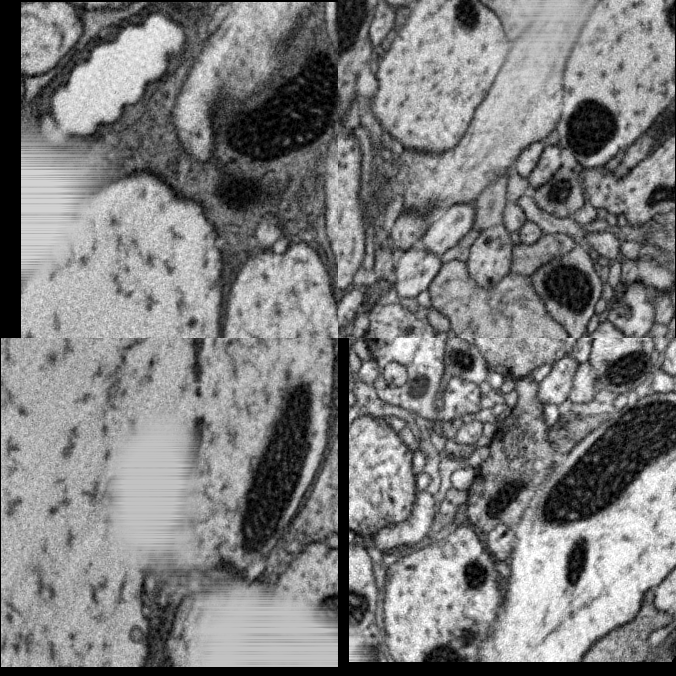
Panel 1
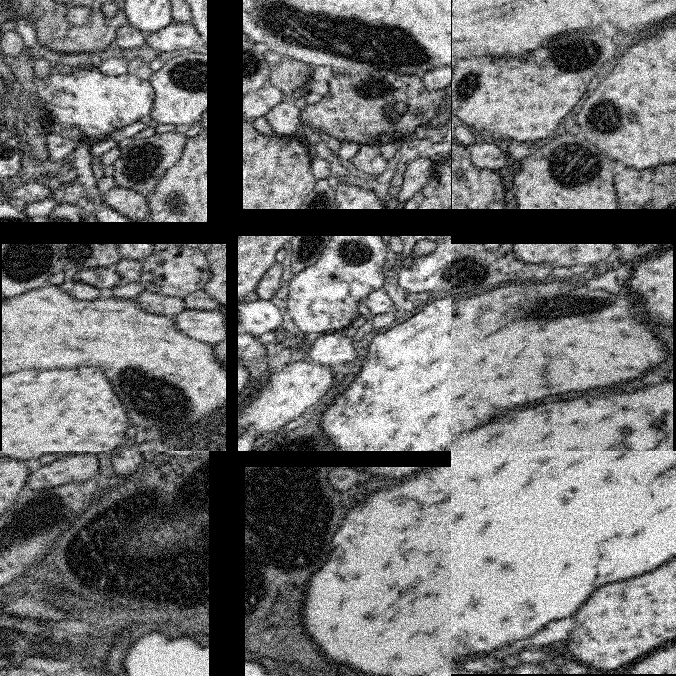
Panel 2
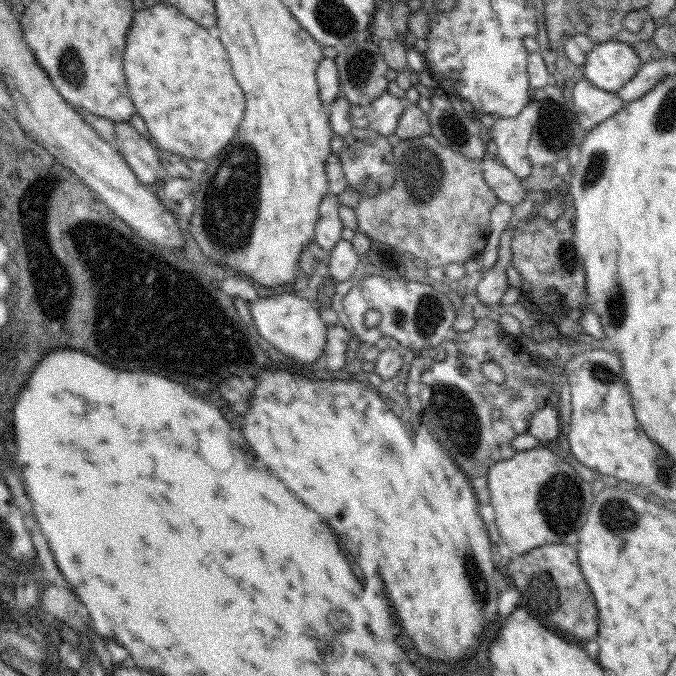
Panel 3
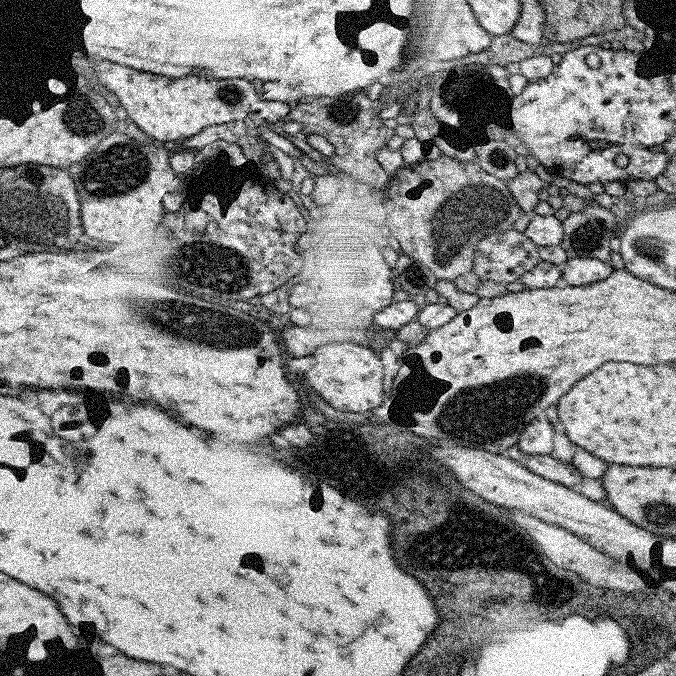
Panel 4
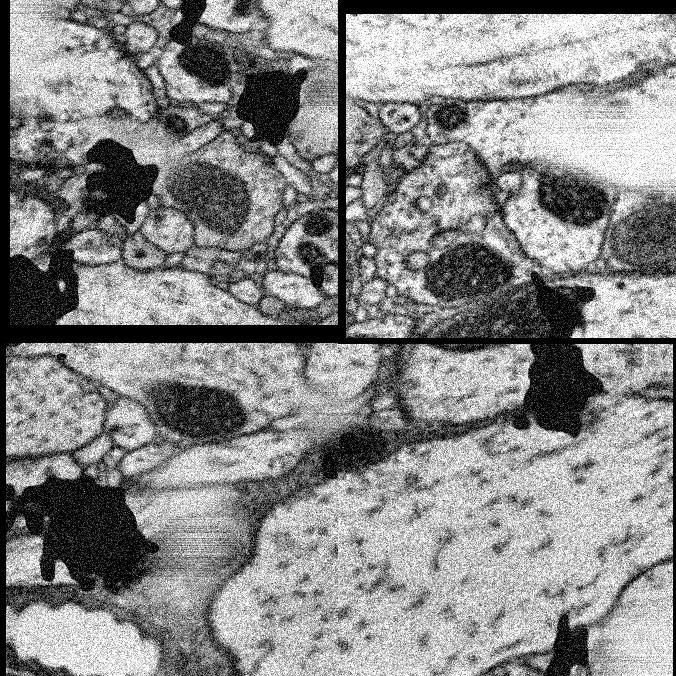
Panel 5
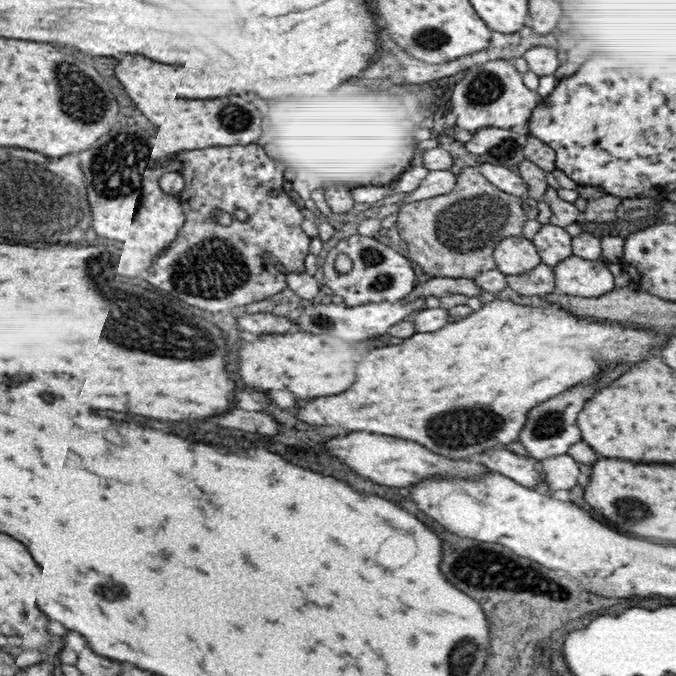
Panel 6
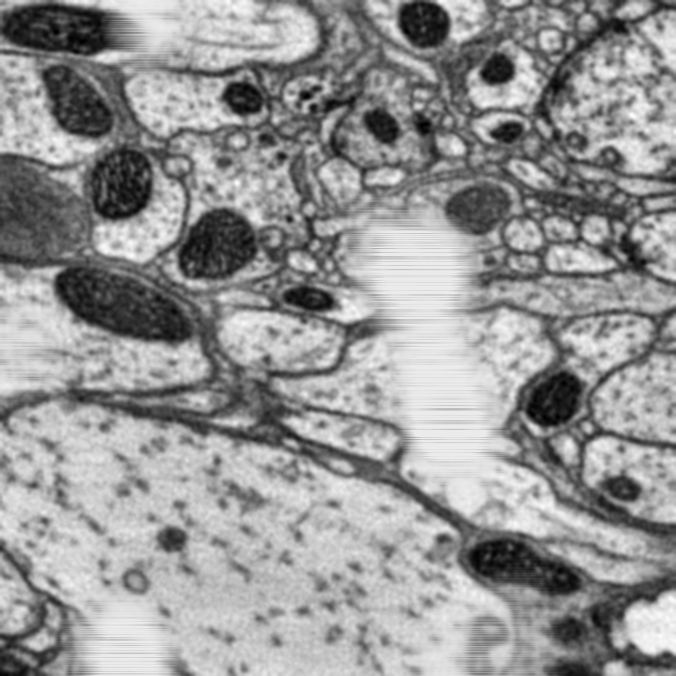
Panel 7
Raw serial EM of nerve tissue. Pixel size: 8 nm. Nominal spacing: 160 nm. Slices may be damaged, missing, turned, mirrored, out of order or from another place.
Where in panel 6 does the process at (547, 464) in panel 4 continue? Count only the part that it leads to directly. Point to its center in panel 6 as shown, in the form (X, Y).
(525, 472)

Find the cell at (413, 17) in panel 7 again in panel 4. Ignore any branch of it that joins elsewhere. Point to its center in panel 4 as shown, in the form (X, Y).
(458, 34)

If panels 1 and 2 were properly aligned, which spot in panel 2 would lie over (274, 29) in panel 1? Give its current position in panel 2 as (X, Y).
(112, 582)

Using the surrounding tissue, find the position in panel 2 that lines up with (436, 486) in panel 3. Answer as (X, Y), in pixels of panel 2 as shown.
(516, 313)

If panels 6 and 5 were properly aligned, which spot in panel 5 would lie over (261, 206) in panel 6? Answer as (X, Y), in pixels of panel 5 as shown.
(417, 204)

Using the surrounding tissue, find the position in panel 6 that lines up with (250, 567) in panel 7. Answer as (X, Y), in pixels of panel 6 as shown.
(245, 583)

